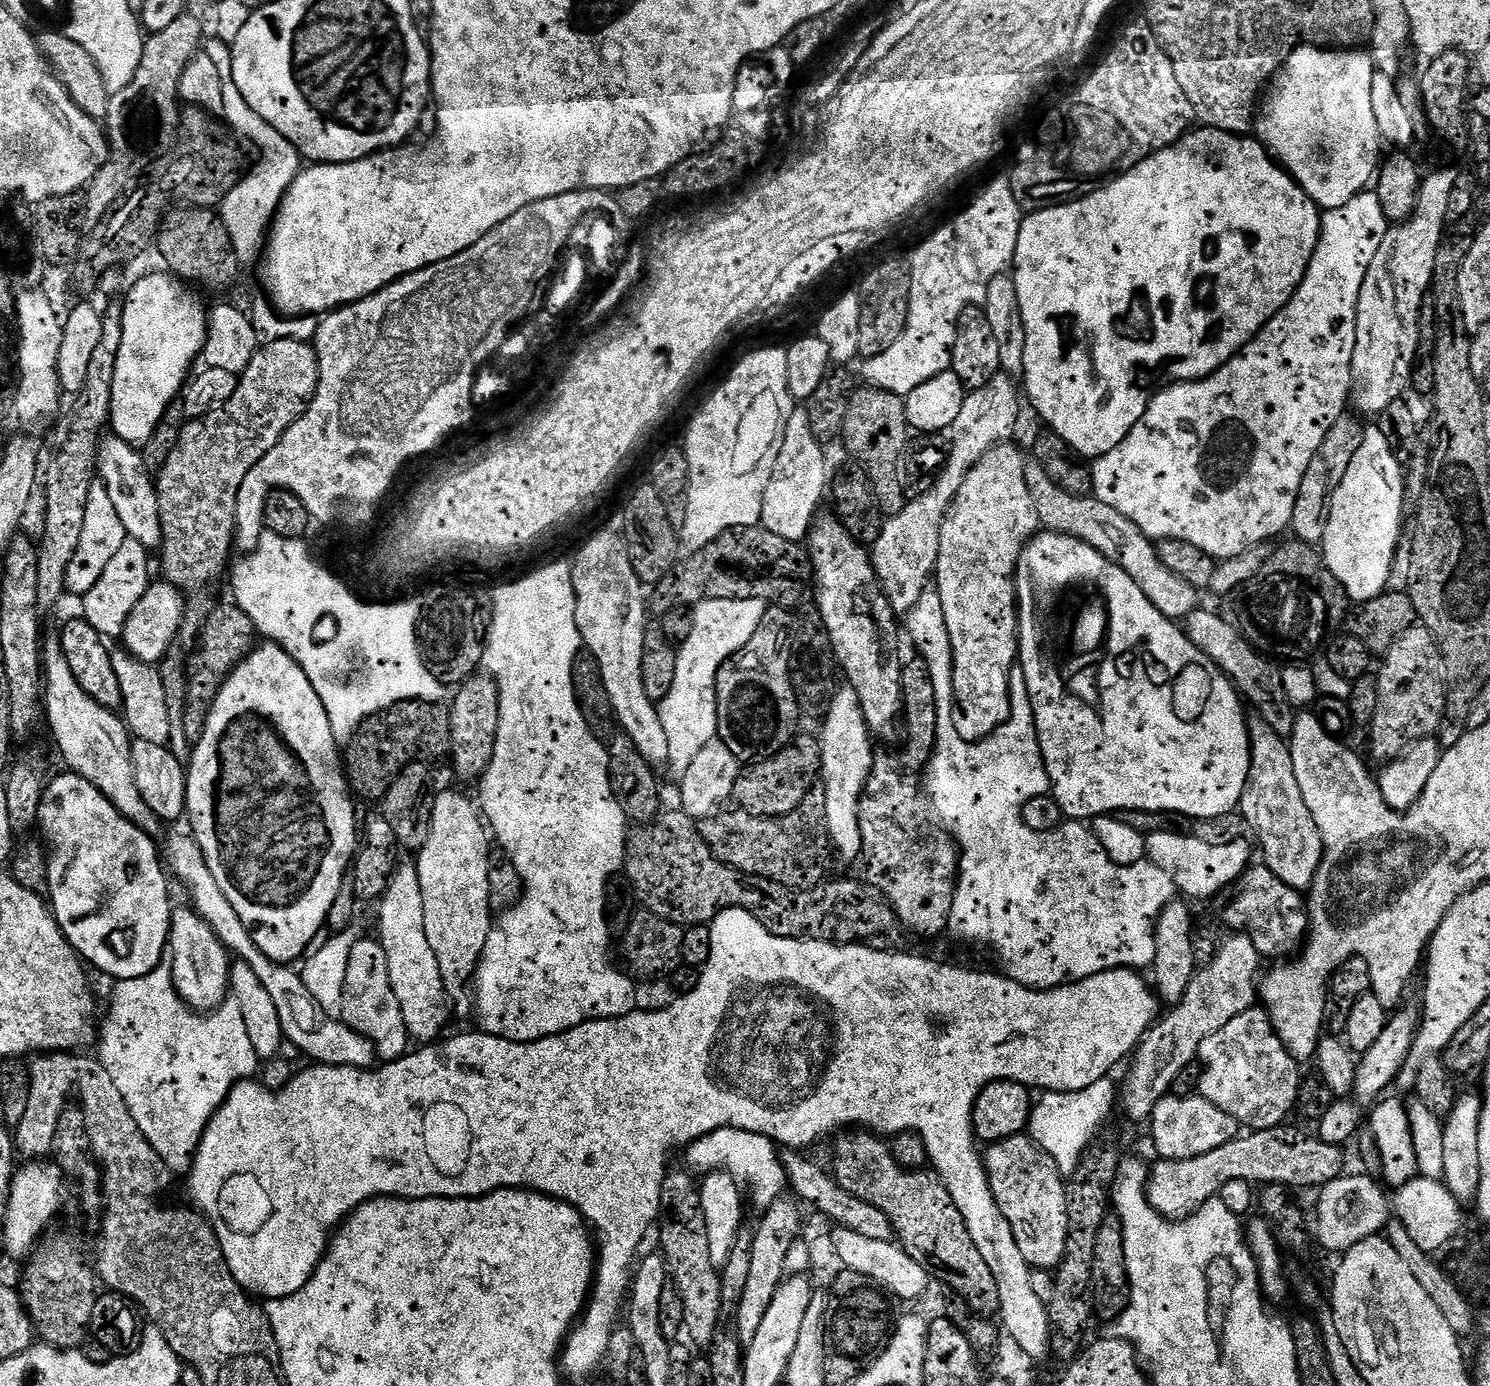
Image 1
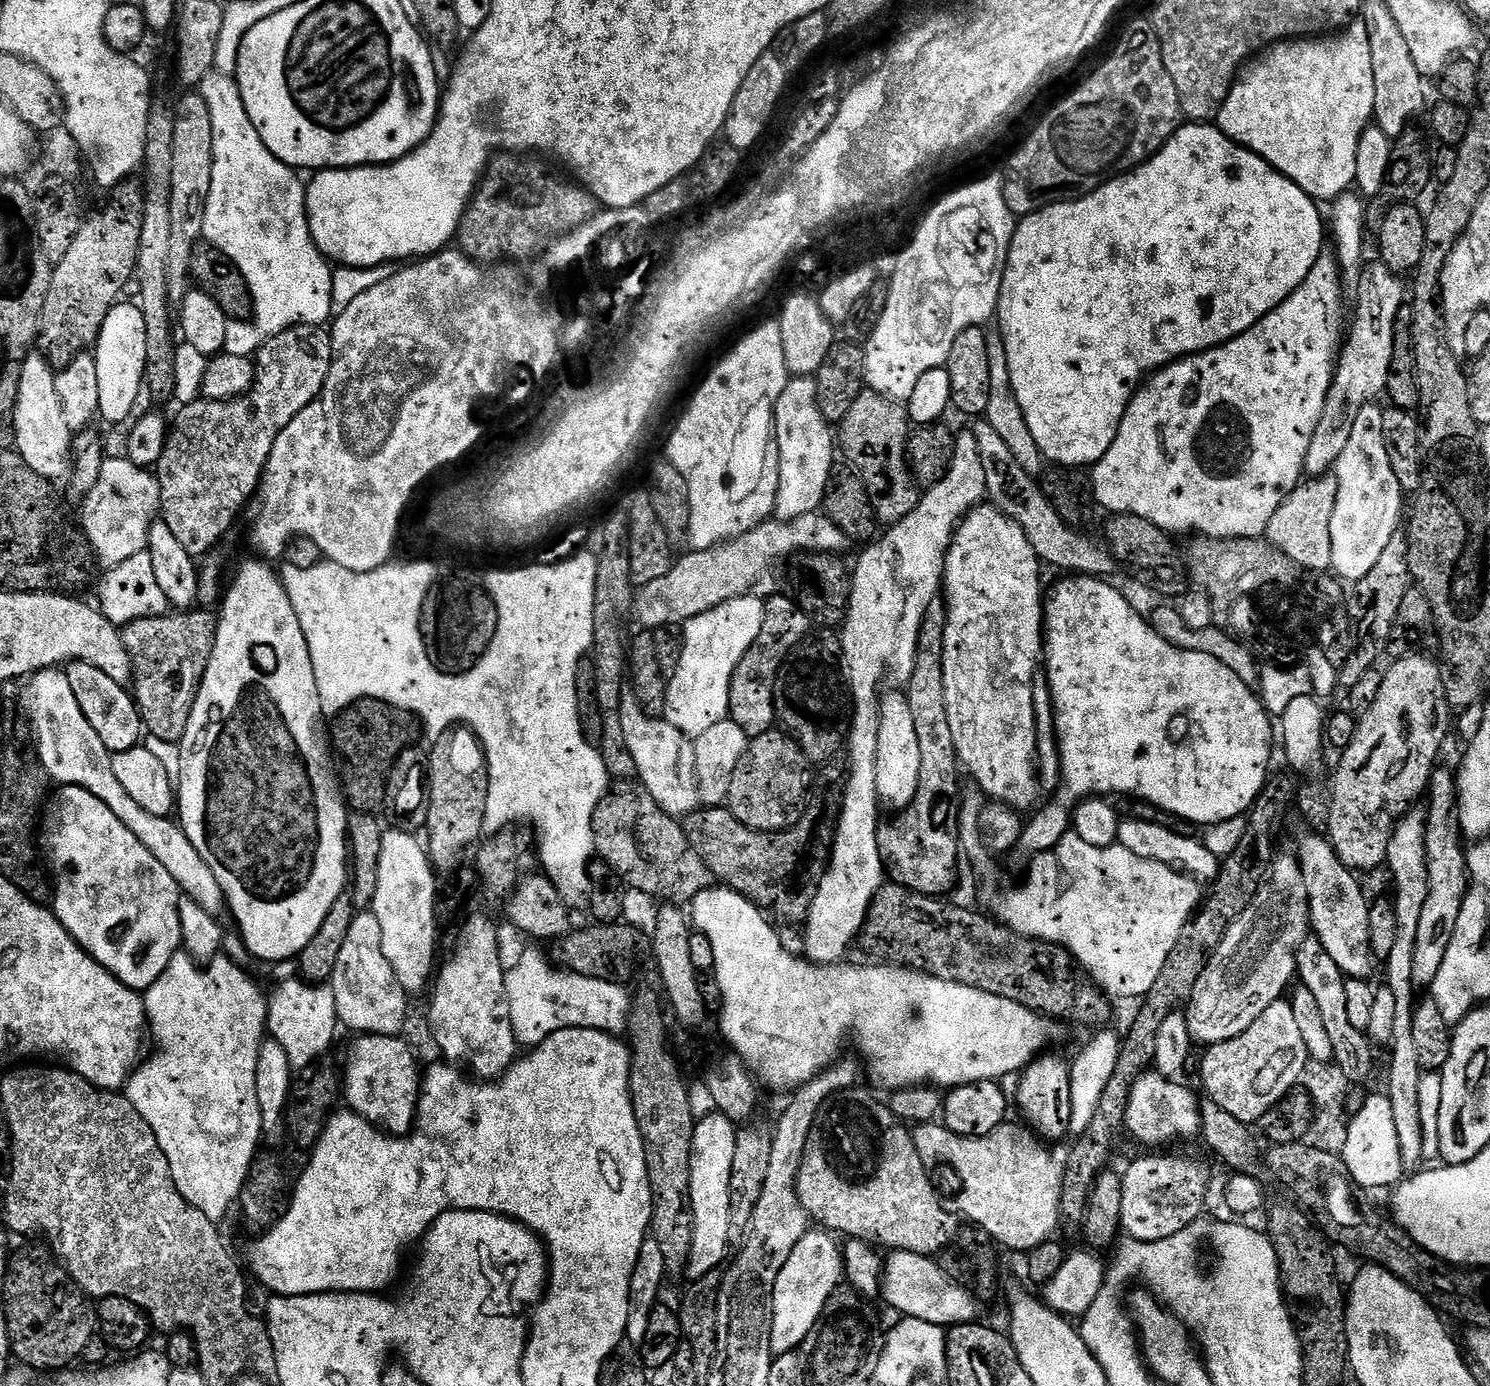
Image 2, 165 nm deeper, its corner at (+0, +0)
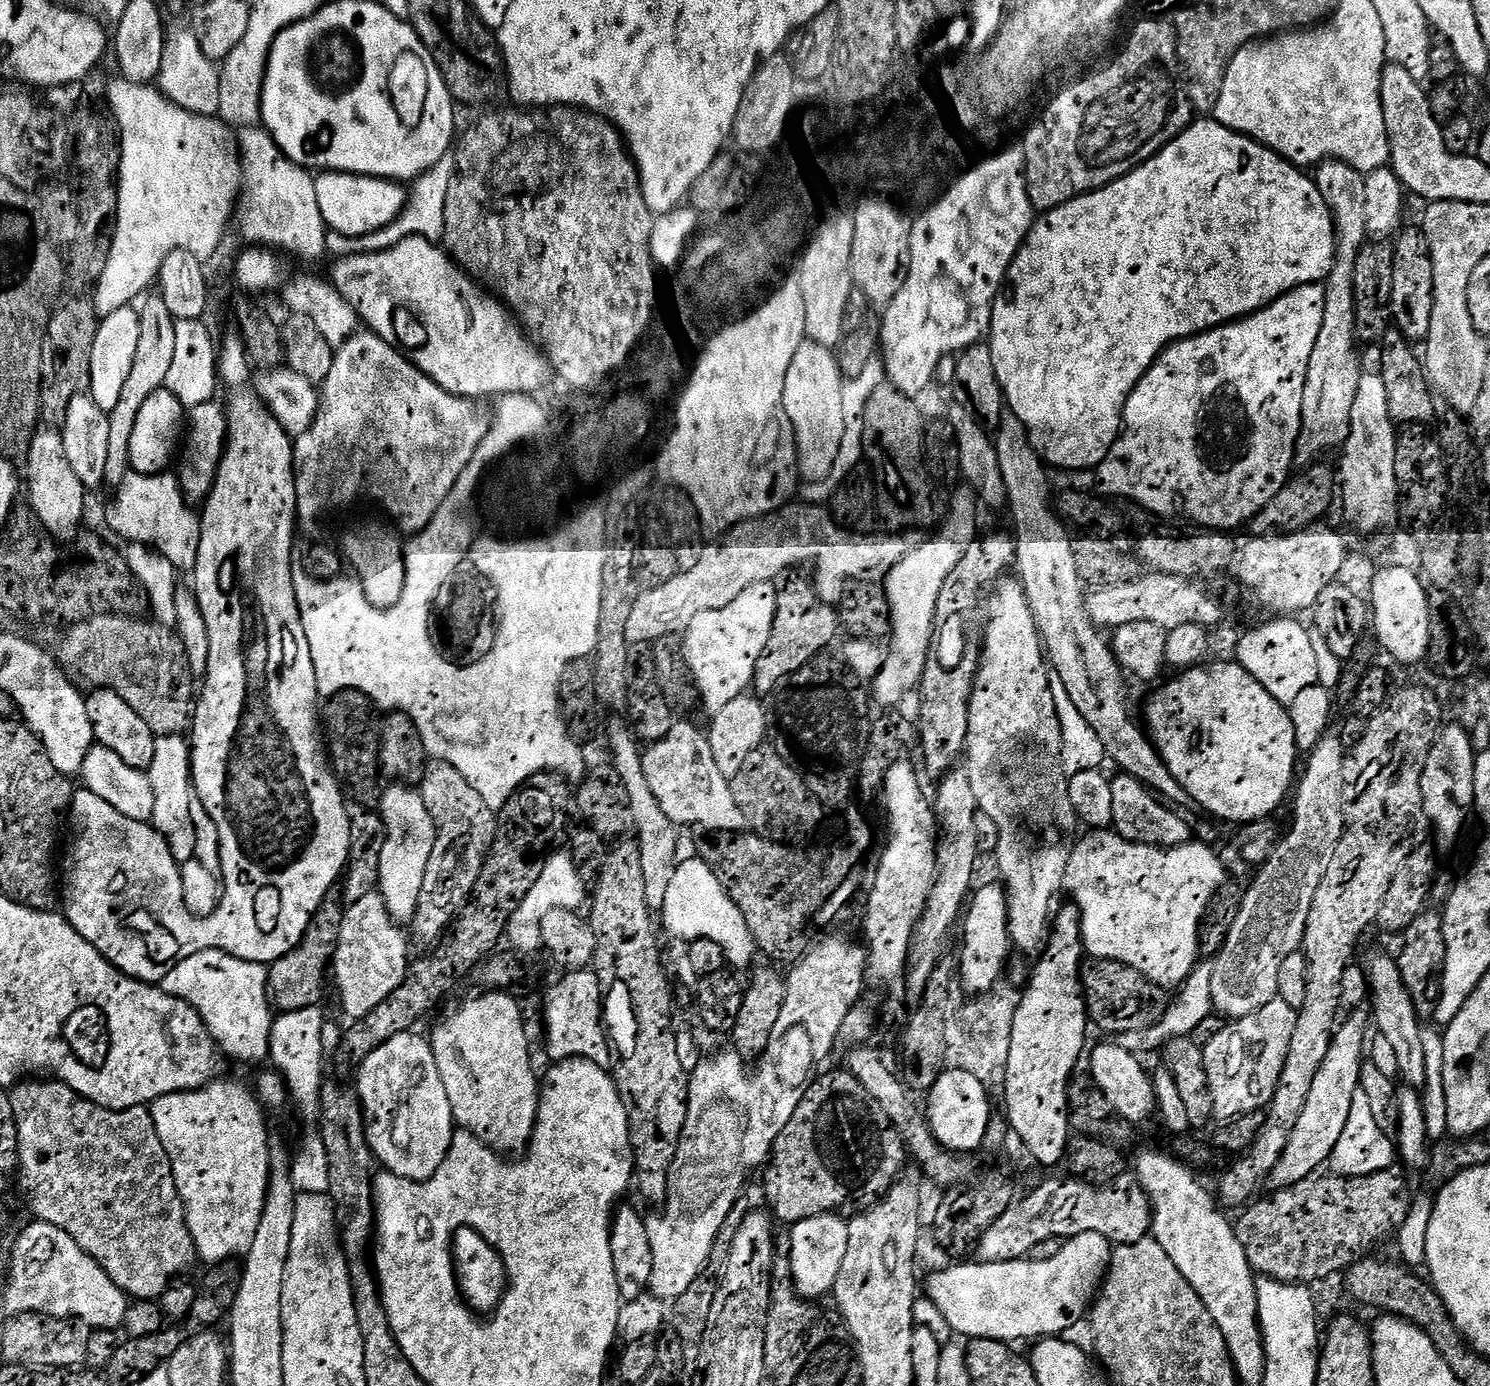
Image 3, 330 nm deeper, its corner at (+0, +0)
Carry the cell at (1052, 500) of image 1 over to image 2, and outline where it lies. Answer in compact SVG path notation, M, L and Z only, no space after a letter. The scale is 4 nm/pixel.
M987 422L973 424L976 425L971 425L970 431L976 437L984 459L984 473L988 475L986 478L987 499L1004 515L1018 522L1018 526L1022 526L1026 538L1030 538L1030 544L1034 546L1036 555L1041 561L1045 565L1053 564L1056 568L1065 568L1065 573L1068 574L1083 574L1097 578L1111 577L1111 572L1118 568L1116 557L1111 551L1099 539L1096 541L1083 536L1080 533L1083 531L1077 530L1063 520L1058 510L1054 510L1047 491L1036 485L1037 477L1022 470L1018 458L1010 454L1010 446L1006 446L1006 442L998 438L998 430L994 430L994 426L990 426Z

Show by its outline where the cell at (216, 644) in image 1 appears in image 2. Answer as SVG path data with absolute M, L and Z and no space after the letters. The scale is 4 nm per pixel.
M188 610L183 614L169 614L142 618L132 624L125 624L122 628L124 645L132 659L134 673L134 699L140 709L140 719L151 735L162 738L171 744L179 744L186 734L186 722L190 718L190 710L194 706L196 691L200 688L200 678L210 662L210 654L214 650L216 641L217 617L211 611Z

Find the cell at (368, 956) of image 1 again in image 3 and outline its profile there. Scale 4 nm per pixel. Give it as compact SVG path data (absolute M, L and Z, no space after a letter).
M379 891L366 894L366 898L358 898L358 902L345 907L340 945L336 947L334 957L334 988L336 984L340 1004L349 1021L366 1018L378 1002L386 1002L386 998L390 998L390 994L394 994L408 977L409 941L406 936L404 941L399 931L403 932L393 920Z

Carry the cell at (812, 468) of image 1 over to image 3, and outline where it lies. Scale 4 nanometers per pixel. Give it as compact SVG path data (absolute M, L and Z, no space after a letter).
M809 339L798 346L798 354L794 354L790 370L786 370L784 409L796 435L798 472L805 481L823 480L838 458L838 446L842 446L842 434L846 430L846 422L842 418L844 381L839 359L833 349Z

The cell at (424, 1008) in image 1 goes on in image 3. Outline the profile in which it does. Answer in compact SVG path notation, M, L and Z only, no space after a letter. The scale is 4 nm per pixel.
M388 787L383 789L378 805L378 815L384 821L384 845L380 859L378 891L397 925L408 926L418 910L422 878L426 878L426 866L430 862L436 827L426 810L424 799L415 787Z

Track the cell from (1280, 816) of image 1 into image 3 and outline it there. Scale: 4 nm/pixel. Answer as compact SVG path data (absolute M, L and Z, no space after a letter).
M1390 955L1376 956L1369 964L1366 964L1368 974L1368 987L1370 989L1370 1002L1374 1011L1374 1024L1384 1031L1392 1052L1396 1055L1396 1064L1400 1072L1405 1076L1411 1087L1420 1090L1425 1087L1426 1076L1426 1053L1422 1044L1422 1021L1416 1013L1414 1002L1402 982L1402 974L1398 970L1395 959Z

